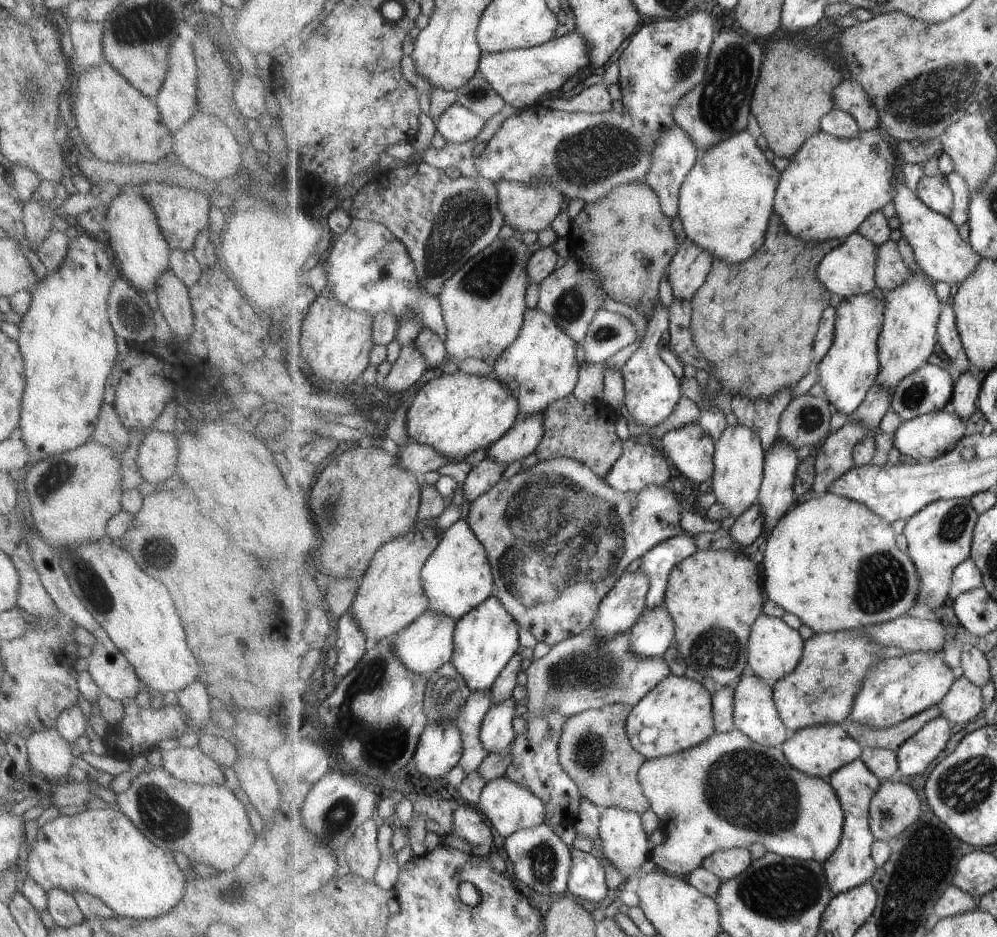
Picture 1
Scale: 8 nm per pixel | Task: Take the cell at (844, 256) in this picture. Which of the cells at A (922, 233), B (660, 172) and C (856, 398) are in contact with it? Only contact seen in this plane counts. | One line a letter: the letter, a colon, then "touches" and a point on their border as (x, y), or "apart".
A: apart
B: apart
C: touches (857, 294)

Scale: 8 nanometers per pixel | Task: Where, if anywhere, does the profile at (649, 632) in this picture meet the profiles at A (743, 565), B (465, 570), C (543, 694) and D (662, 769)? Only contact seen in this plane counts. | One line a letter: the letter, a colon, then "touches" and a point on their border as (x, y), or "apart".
A: touches (673, 620)
B: apart
C: touches (640, 654)
D: apart

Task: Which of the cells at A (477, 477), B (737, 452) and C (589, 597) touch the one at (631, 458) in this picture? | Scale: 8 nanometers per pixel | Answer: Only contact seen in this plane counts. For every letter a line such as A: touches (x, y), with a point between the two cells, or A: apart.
A: apart
B: apart
C: touches (633, 490)

